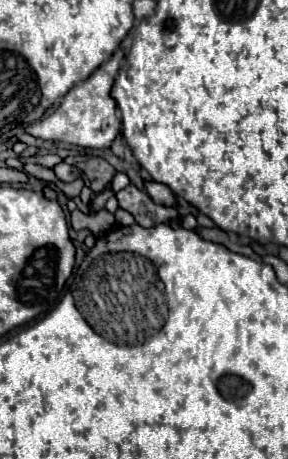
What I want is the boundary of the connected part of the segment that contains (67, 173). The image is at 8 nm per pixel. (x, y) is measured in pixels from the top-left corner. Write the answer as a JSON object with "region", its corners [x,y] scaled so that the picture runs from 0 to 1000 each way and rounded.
{"region":[[[226,353],[198,357],[184,370],[191,370],[198,388],[205,388],[205,392],[219,392],[219,397],[253,397],[260,388],[274,388],[274,383],[281,383],[281,379],[274,379],[274,370],[267,370],[260,362],[240,362],[240,357],[226,357]]]}

